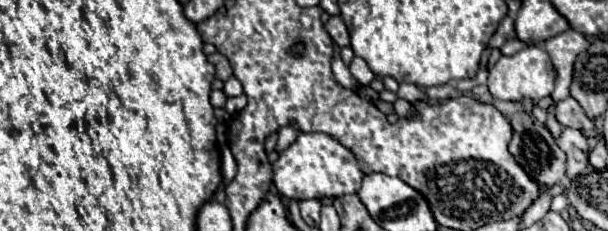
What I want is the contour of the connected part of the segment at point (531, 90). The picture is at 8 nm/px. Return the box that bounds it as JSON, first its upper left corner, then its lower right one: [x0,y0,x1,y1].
[488,46,556,102]

